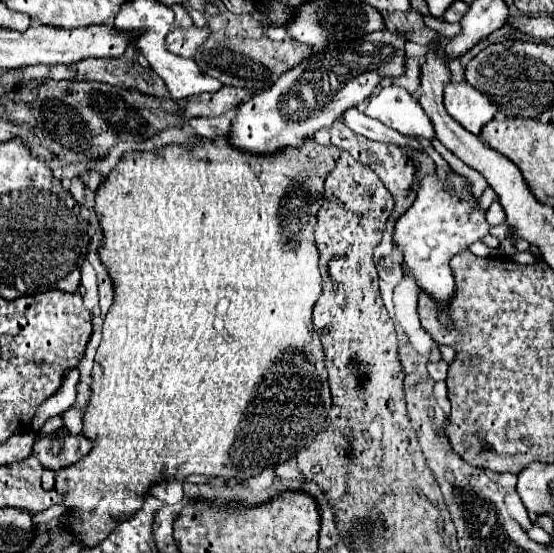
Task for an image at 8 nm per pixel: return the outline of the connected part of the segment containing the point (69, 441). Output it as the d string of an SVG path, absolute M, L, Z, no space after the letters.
M58 429L46 439L36 441L34 455L44 469L58 471L80 461L86 453L90 453L90 449L92 449L92 443L86 437L70 435L66 429Z

